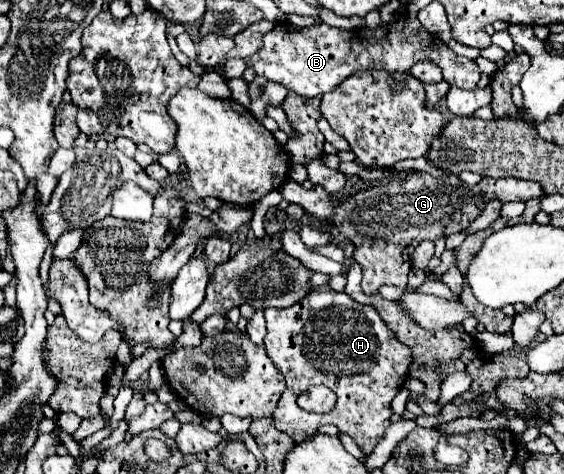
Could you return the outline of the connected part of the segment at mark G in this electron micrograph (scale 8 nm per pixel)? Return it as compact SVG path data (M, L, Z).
M412 172L402 180L390 180L384 186L372 186L370 190L346 198L344 204L338 208L328 204L328 194L324 192L324 188L304 190L298 182L286 180L278 188L278 192L288 202L296 202L306 208L306 212L312 212L312 216L334 220L336 228L340 228L350 240L360 246L364 294L376 294L380 286L386 284L406 286L406 274L412 266L410 254L414 252L418 242L438 240L442 232L454 234L466 230L480 216L488 200L498 198L500 202L526 202L530 198L544 196L542 186L530 180L482 178L476 186L464 186L456 174L450 174L448 178L440 180L424 172Z

